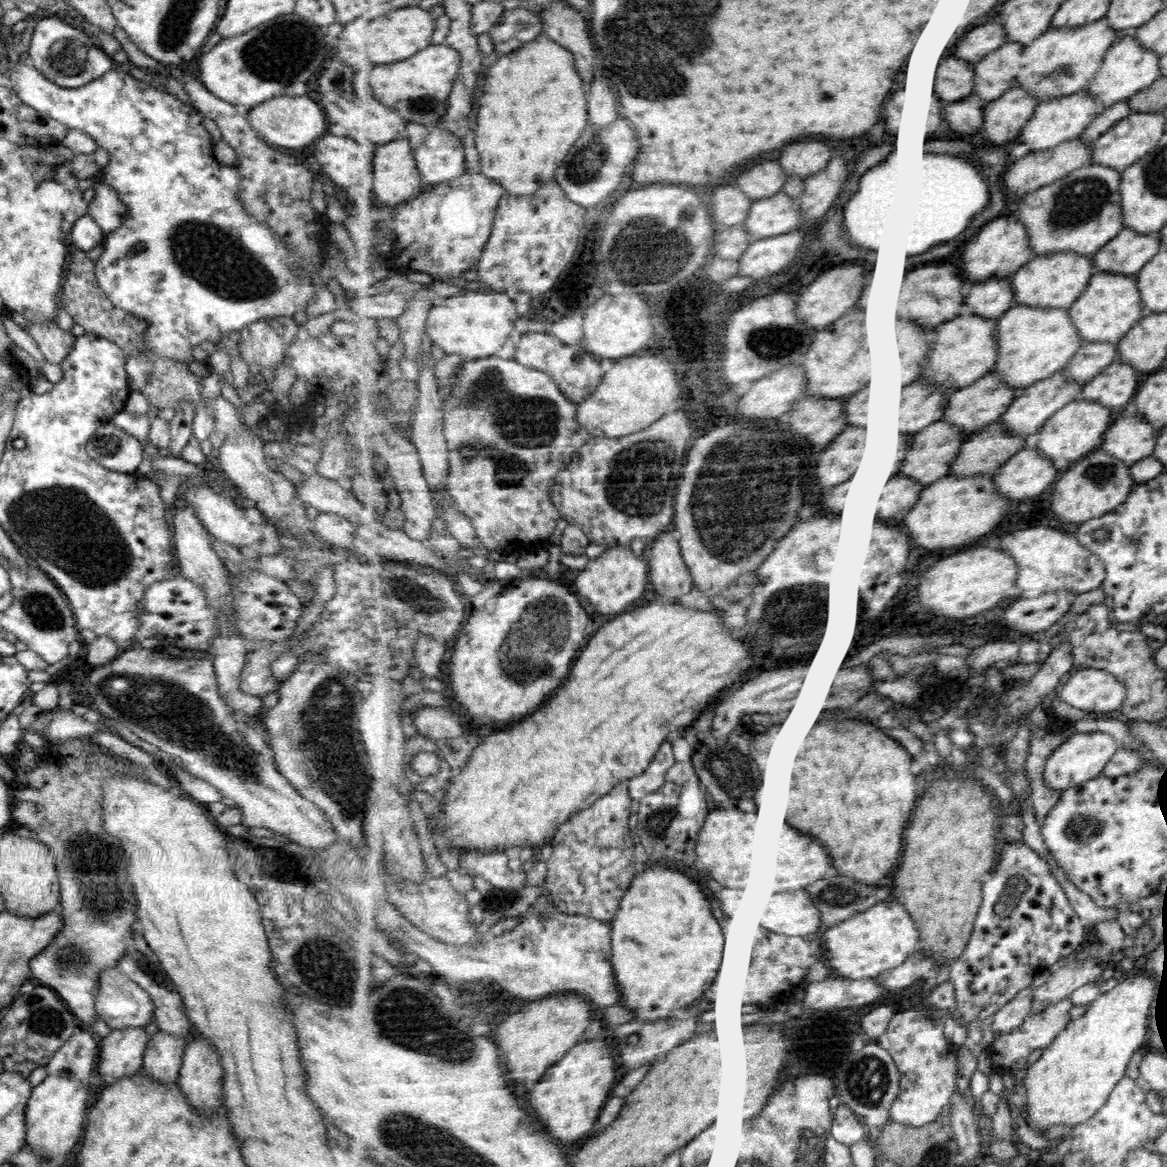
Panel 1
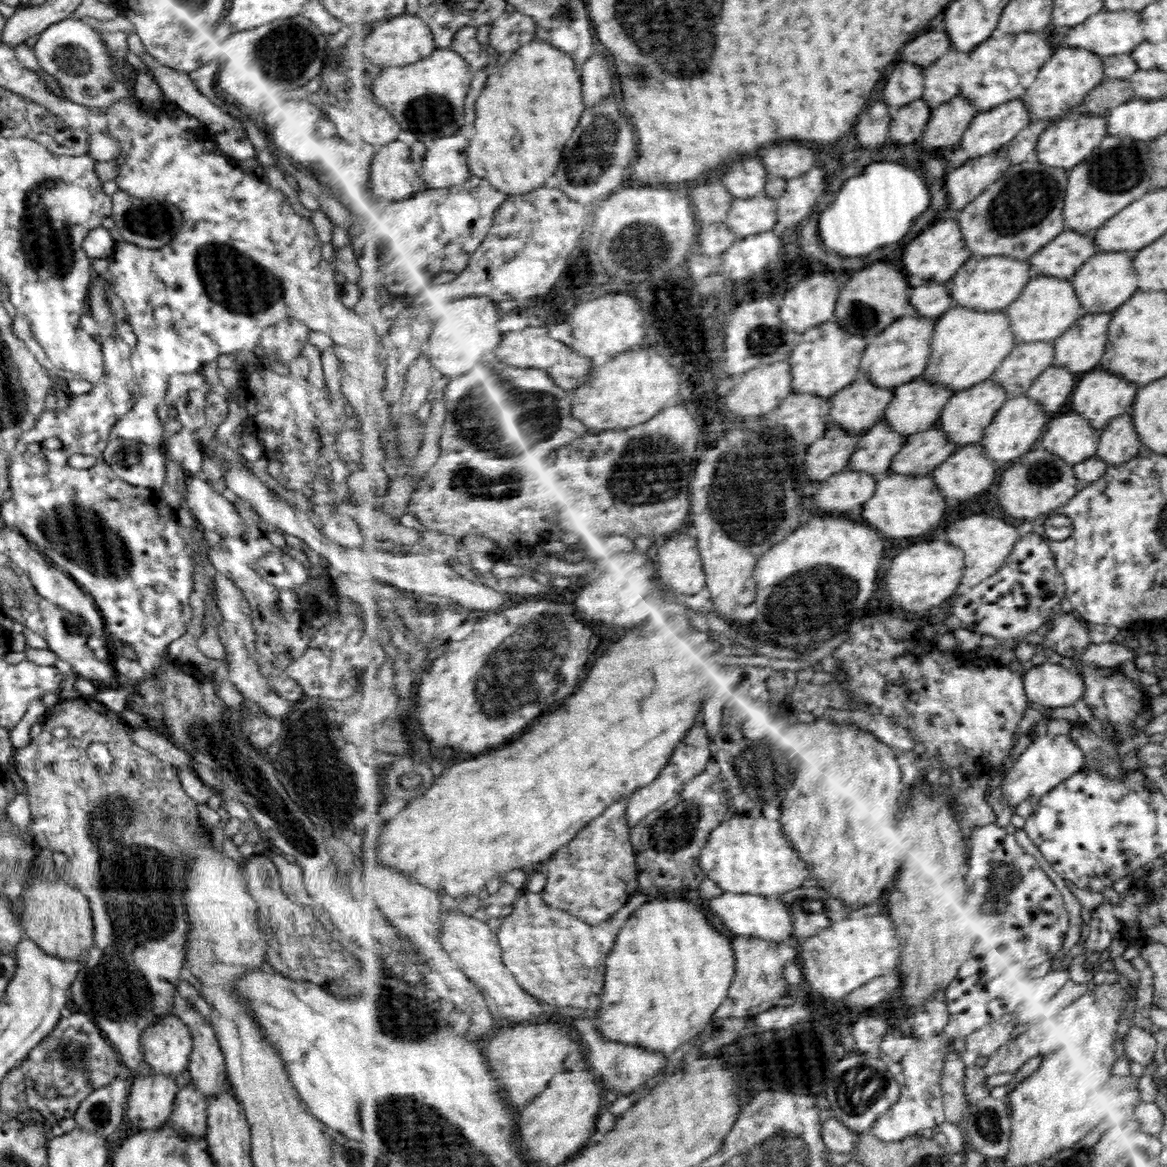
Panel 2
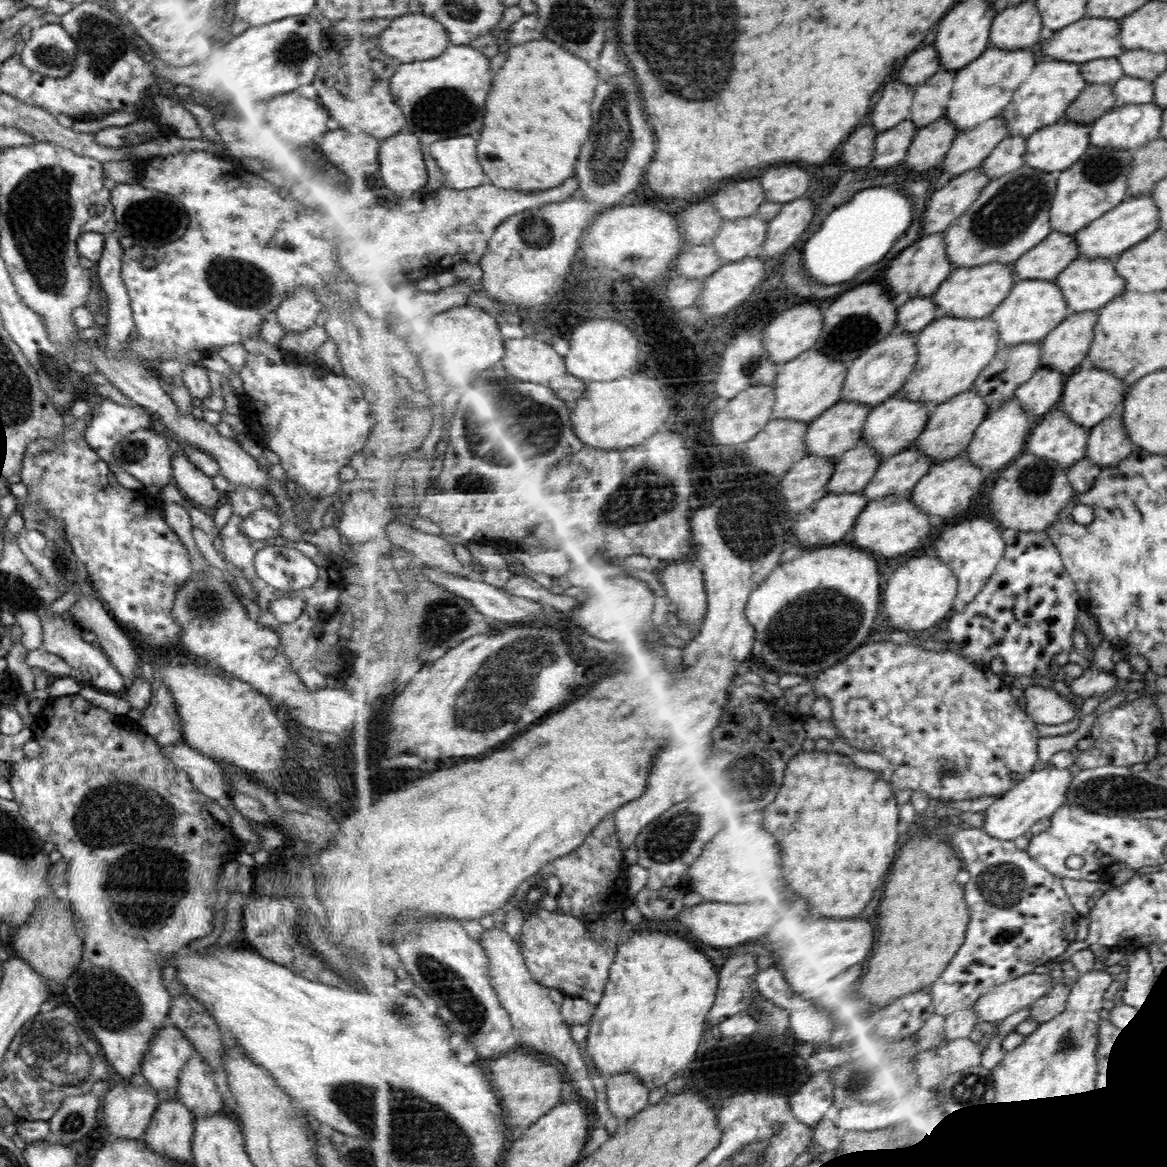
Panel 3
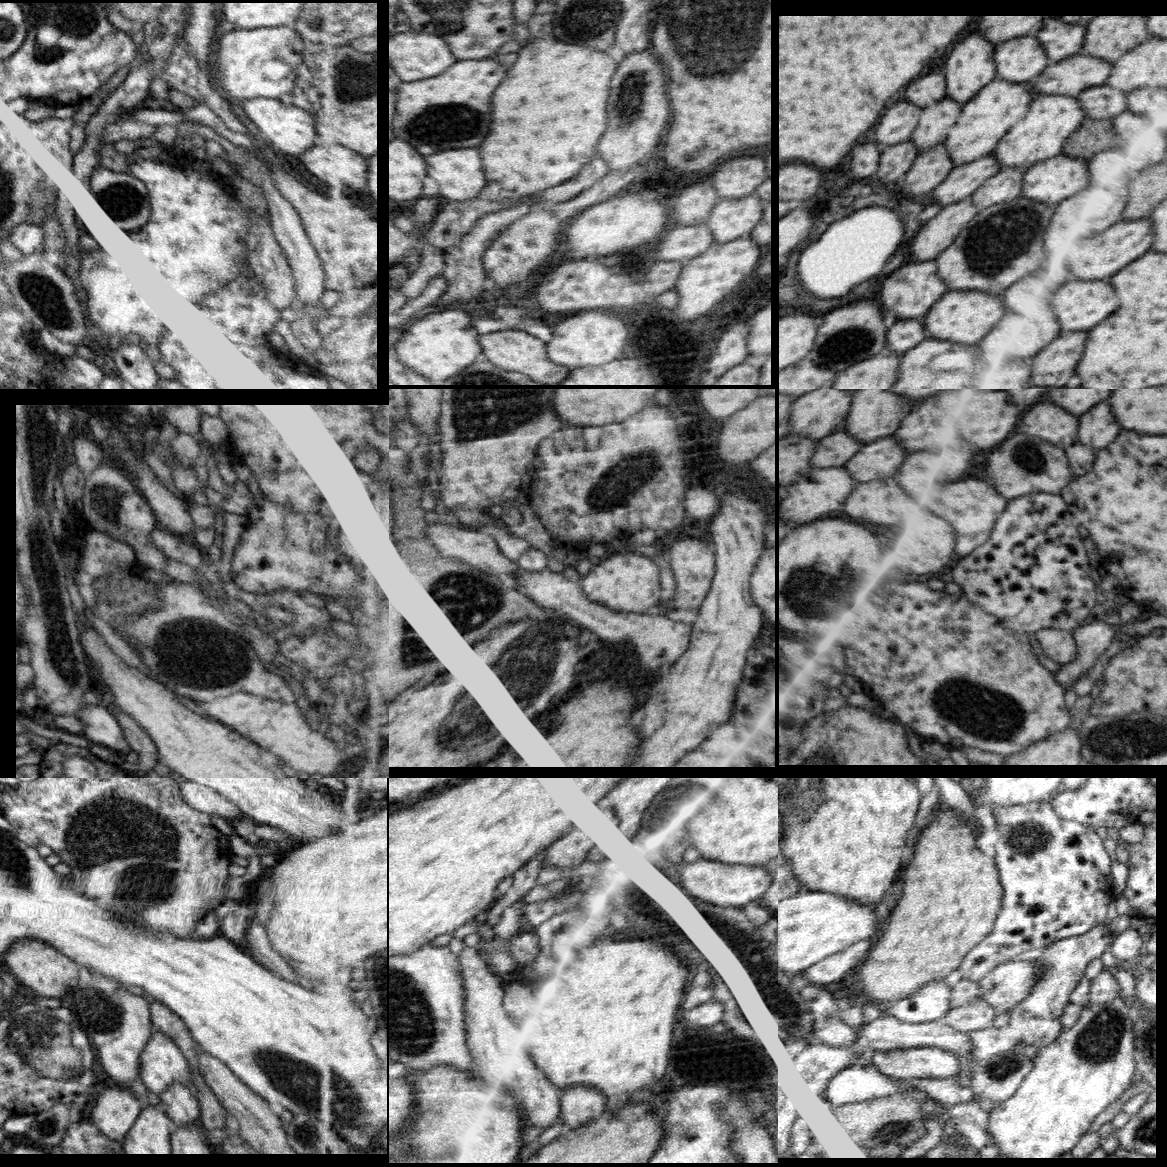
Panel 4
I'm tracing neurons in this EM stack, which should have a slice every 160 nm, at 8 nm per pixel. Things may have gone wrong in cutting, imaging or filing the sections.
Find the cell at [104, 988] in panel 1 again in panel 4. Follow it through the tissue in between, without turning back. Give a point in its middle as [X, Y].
[163, 1063]

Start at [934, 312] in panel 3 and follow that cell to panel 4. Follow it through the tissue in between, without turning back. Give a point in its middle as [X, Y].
[904, 335]

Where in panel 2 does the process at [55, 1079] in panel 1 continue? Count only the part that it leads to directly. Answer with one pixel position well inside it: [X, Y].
[79, 1162]

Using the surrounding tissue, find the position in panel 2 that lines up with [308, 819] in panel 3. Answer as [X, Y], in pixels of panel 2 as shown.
[313, 819]

